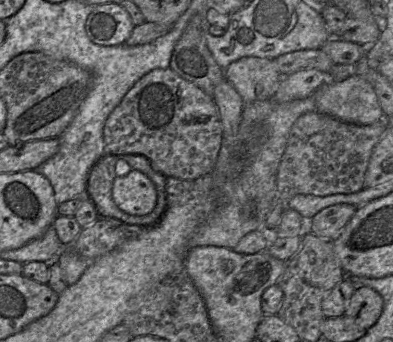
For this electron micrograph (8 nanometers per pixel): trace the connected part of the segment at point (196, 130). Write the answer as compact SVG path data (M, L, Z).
M168 67L151 70L131 87L107 117L103 140L105 154L143 156L165 177L195 180L214 170L223 130L212 96Z

